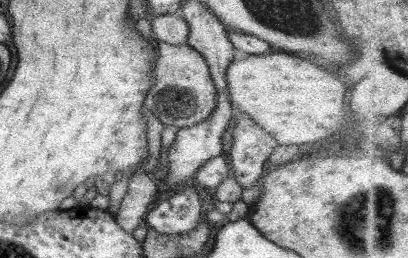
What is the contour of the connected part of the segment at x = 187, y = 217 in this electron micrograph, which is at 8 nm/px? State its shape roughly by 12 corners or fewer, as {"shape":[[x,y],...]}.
{"shape":[[187,184],[145,213],[163,236],[182,235],[202,219],[199,198]]}

